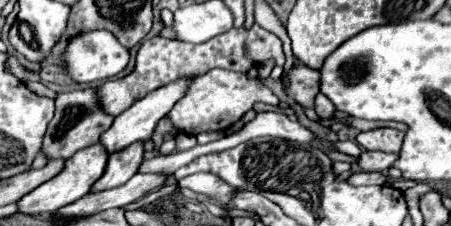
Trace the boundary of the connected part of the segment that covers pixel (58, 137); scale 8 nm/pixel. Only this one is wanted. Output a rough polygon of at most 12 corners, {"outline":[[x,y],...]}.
{"outline":[[95,88],[59,94],[43,154],[69,158],[113,124]]}

